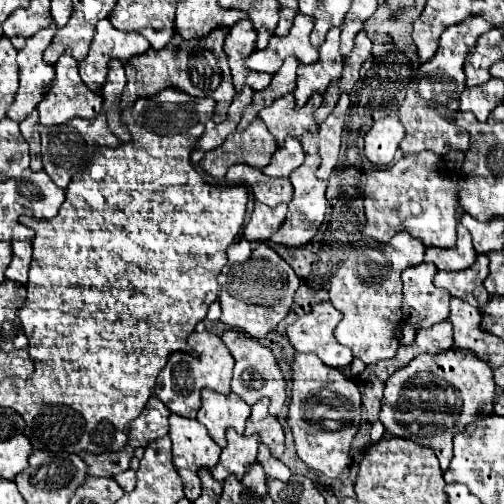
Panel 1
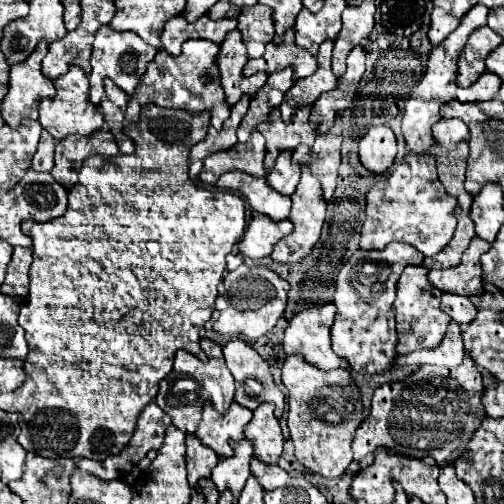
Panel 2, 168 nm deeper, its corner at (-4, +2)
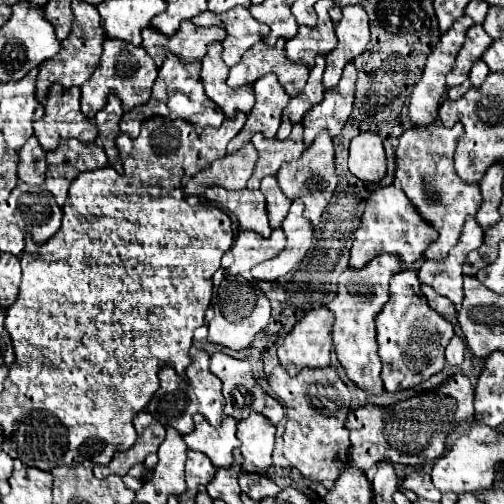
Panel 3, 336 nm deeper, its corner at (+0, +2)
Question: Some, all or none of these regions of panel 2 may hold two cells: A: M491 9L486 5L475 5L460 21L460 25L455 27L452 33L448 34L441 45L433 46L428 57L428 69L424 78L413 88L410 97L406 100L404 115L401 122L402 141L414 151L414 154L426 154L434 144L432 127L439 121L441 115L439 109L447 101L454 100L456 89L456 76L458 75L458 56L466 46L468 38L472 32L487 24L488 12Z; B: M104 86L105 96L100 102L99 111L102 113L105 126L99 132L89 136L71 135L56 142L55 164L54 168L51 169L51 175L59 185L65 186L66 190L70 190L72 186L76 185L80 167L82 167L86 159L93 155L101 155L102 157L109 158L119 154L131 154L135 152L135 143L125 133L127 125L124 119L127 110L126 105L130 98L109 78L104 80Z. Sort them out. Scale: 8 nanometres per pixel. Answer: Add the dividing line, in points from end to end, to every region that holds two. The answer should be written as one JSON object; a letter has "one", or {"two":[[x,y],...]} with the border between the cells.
{"A":"one","B":{"two":[[103,127],[108,129],[113,135],[119,153]]}}

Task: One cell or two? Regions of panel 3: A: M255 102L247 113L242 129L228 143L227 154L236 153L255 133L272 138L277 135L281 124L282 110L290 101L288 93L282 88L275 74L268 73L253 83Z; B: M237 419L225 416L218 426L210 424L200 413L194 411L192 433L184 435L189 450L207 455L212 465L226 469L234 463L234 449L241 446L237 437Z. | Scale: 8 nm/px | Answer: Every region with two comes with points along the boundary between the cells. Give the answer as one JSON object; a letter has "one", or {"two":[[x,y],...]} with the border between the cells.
{"A":"one","B":"one"}

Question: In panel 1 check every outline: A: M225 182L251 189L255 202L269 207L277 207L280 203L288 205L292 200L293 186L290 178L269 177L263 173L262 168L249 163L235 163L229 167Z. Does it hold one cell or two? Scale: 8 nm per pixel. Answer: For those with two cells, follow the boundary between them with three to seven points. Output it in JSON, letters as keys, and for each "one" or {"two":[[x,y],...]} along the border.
{"A":"one"}

